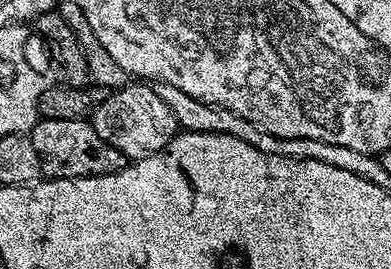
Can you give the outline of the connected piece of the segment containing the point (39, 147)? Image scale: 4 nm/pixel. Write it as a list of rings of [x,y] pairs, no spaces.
[[[40,119],[32,124],[30,138],[34,145],[34,153],[38,153],[40,170],[50,179],[77,179],[91,175],[109,175],[118,173],[126,165],[123,153],[114,149],[92,128],[88,119],[71,119],[70,121],[54,121]]]

